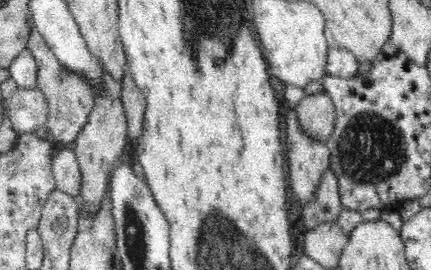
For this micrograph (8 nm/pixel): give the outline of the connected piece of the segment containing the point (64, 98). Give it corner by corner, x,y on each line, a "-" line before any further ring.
32,30
28,50
37,66
36,87
44,93
49,106
46,126
59,145
74,143
76,133
81,129
81,124
84,124
85,116
93,105
92,81
86,73
64,65
36,30

